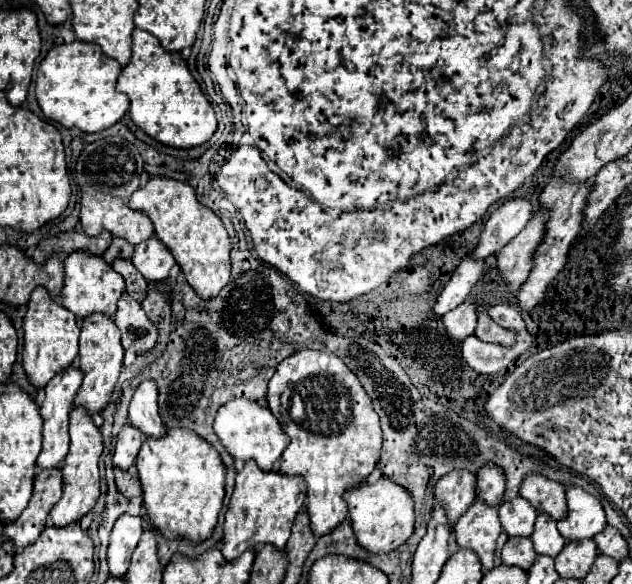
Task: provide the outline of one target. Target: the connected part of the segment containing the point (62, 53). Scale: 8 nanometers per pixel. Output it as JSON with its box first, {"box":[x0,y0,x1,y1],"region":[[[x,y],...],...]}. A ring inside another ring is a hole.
{"box":[36,40,128,132],"region":[[[74,40],[70,44],[54,46],[40,62],[36,76],[36,98],[42,112],[60,122],[66,128],[78,128],[82,132],[100,132],[114,126],[128,110],[126,94],[116,90],[116,78],[122,66],[106,58],[102,50],[92,42]]]}

